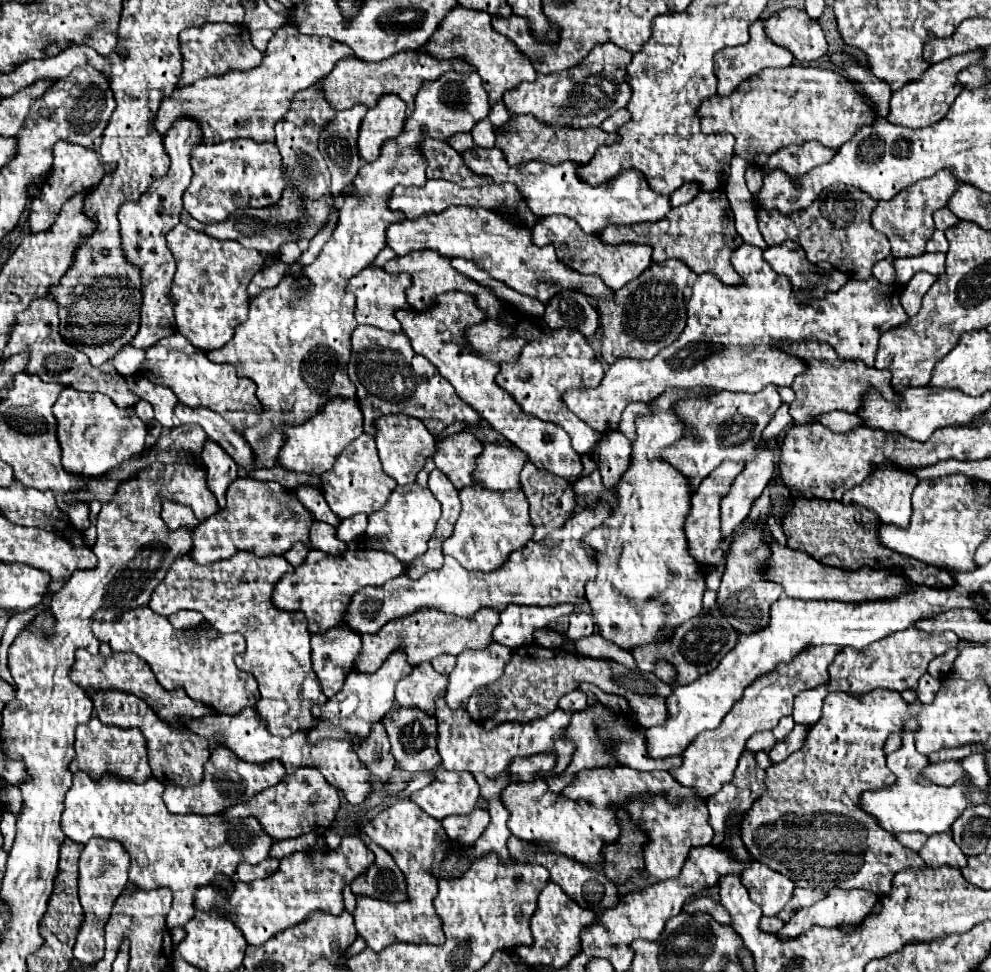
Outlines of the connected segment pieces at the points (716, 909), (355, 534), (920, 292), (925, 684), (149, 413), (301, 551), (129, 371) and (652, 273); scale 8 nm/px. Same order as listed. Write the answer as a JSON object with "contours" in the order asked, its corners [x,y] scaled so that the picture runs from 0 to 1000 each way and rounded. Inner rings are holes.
{"contours":[[[[708,922],[708,924],[700,924],[696,928],[690,930],[688,934],[690,938],[712,938],[716,940],[720,947],[725,947],[727,951],[737,951],[737,940],[733,938],[733,934],[729,934],[729,930],[725,930],[725,926],[716,924],[716,922]]],[[[353,531],[349,535],[345,535],[345,539],[341,541],[341,553],[349,560],[361,556],[367,547],[369,547],[369,539],[371,539],[371,531]]],[[[926,280],[922,282],[912,294],[910,294],[910,317],[914,317],[914,323],[920,327],[926,323],[928,319],[928,313],[930,313],[930,307],[932,302],[936,300],[936,296],[942,292],[945,284],[938,282],[938,280]]],[[[938,693],[930,695],[930,700],[926,702],[926,720],[928,722],[938,722],[945,716],[947,708],[949,708],[949,700],[940,698]]],[[[141,412],[141,414],[137,416],[137,424],[139,424],[139,428],[141,428],[147,436],[155,432],[155,422],[153,422],[153,416],[151,416],[151,414],[147,414],[147,412]]],[[[299,560],[295,566],[292,566],[287,570],[287,574],[294,579],[297,584],[301,582],[301,580],[305,580],[305,576],[309,574],[309,570],[311,570],[311,564],[307,562],[307,560]]],[[[131,354],[125,356],[117,366],[115,366],[115,379],[119,381],[119,385],[123,387],[133,387],[139,383],[141,374],[145,370],[145,360],[133,358]]],[[[670,267],[668,272],[658,270],[648,284],[620,300],[618,309],[599,309],[599,317],[605,325],[605,337],[607,337],[607,368],[609,370],[624,370],[624,368],[660,368],[668,358],[678,354],[686,342],[692,335],[692,311],[690,300],[694,294],[696,276],[688,272],[688,267]]]]}

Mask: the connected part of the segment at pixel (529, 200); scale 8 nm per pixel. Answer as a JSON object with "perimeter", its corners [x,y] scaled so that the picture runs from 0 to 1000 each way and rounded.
{"perimeter":[[[478,150],[464,158],[468,169],[482,181],[494,181],[501,189],[515,187],[519,189],[527,202],[531,202],[531,210],[535,216],[541,218],[545,224],[555,220],[565,220],[577,224],[585,230],[585,235],[593,241],[603,241],[614,230],[646,230],[646,228],[664,228],[676,216],[676,206],[670,200],[662,200],[652,189],[650,181],[642,175],[626,177],[618,187],[595,191],[581,181],[581,169],[547,169],[547,167],[533,167],[527,171],[515,171],[507,160],[505,152],[484,152]]]}

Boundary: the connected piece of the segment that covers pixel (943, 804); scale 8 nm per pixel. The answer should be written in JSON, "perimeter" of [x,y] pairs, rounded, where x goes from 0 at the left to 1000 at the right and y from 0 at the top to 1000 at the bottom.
{"perimeter":[[[924,720],[922,724],[916,726],[918,728],[918,741],[916,741],[916,751],[912,751],[910,757],[910,770],[902,776],[896,778],[896,790],[904,796],[904,805],[900,809],[894,809],[886,815],[872,815],[872,819],[868,819],[868,831],[872,835],[876,835],[880,842],[884,842],[886,850],[892,852],[894,856],[900,858],[908,858],[908,856],[930,856],[934,860],[940,860],[945,856],[957,856],[961,846],[973,835],[977,823],[973,819],[973,809],[971,805],[965,805],[958,811],[953,809],[945,809],[940,805],[922,805],[922,753],[924,753],[924,737],[930,728],[930,724]]]}

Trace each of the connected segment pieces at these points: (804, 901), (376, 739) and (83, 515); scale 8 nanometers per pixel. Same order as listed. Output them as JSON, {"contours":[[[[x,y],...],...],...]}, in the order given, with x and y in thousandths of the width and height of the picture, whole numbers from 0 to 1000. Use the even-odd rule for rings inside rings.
{"contours":[[[[801,914],[801,922],[797,924],[797,930],[793,930],[793,934],[785,940],[785,944],[789,949],[795,949],[805,936],[817,932],[819,926],[825,928],[829,924],[834,924],[834,918],[831,916],[825,916],[825,914],[823,916],[817,916],[817,914]]],[[[377,745],[371,759],[361,767],[361,780],[375,792],[381,800],[392,800],[400,788],[398,778],[394,776],[394,763],[385,745]]],[[[77,519],[77,527],[67,527],[71,531],[71,537],[77,545],[87,545],[91,541],[91,535],[89,535],[89,521],[87,519]]]]}

